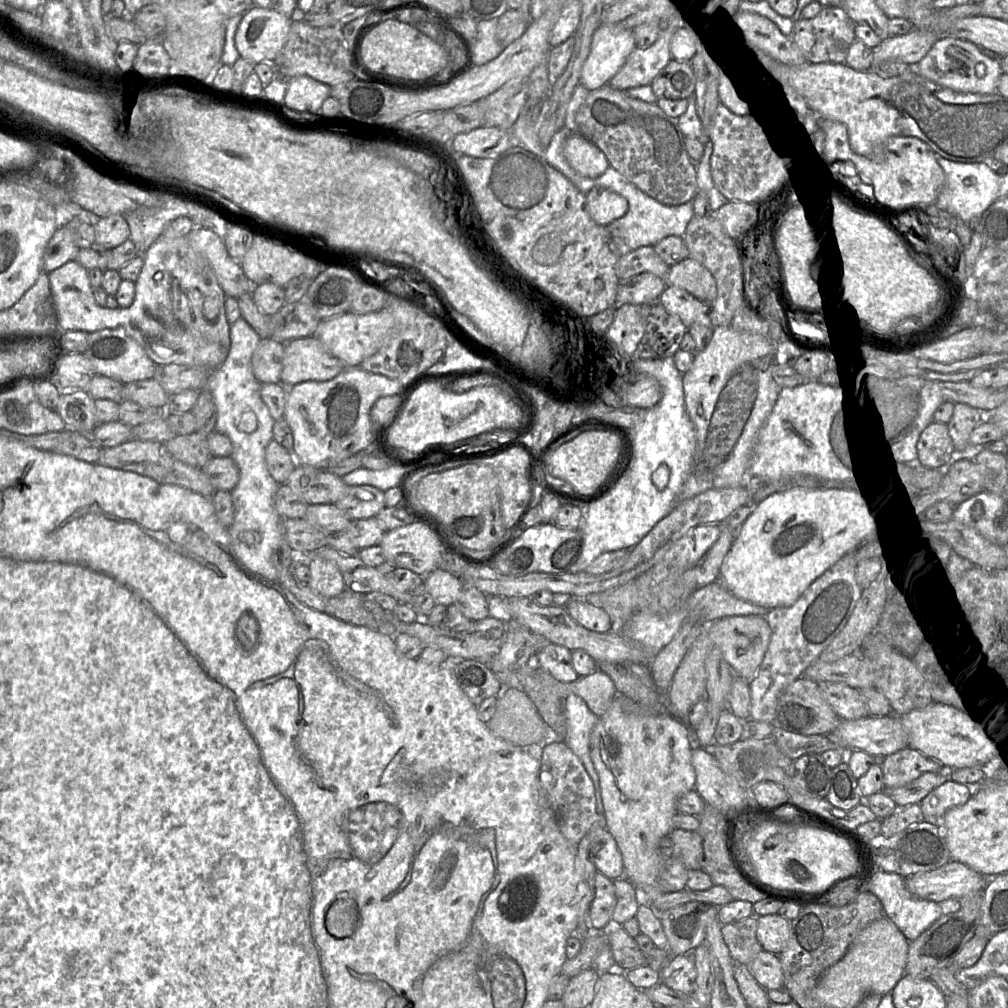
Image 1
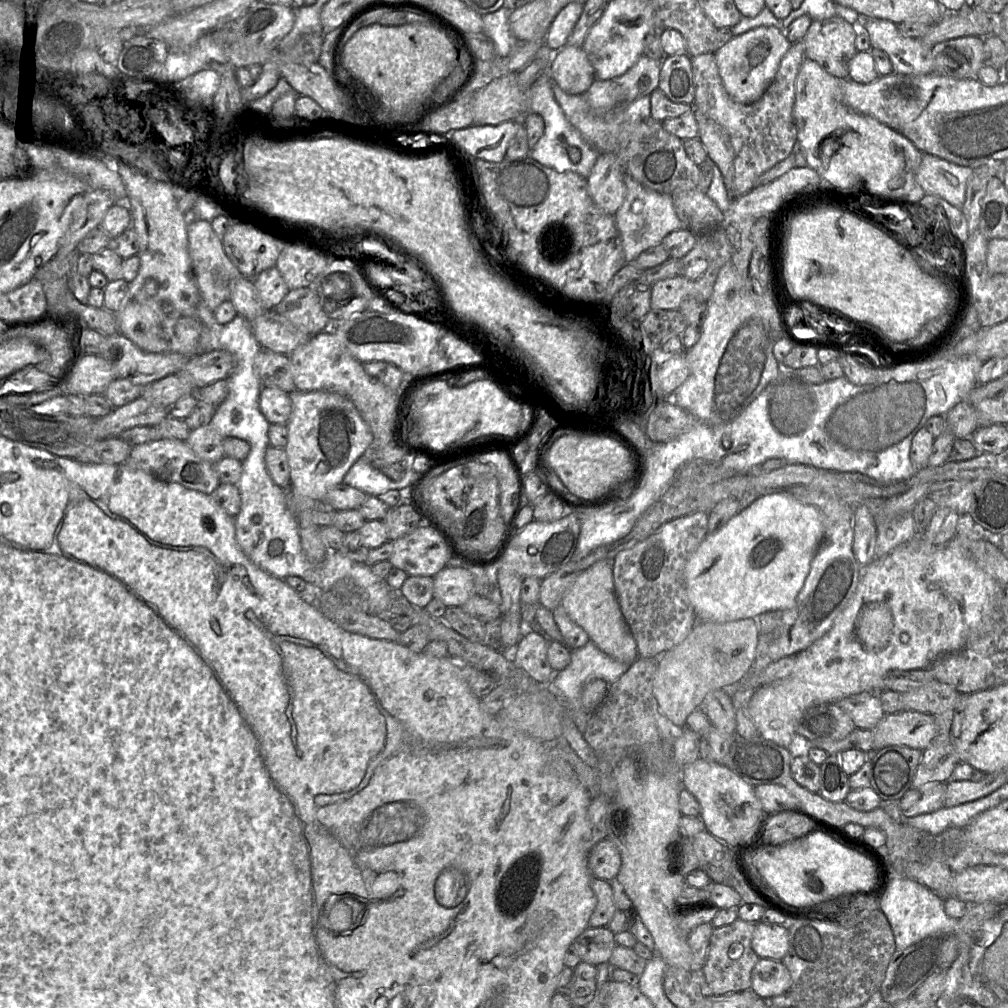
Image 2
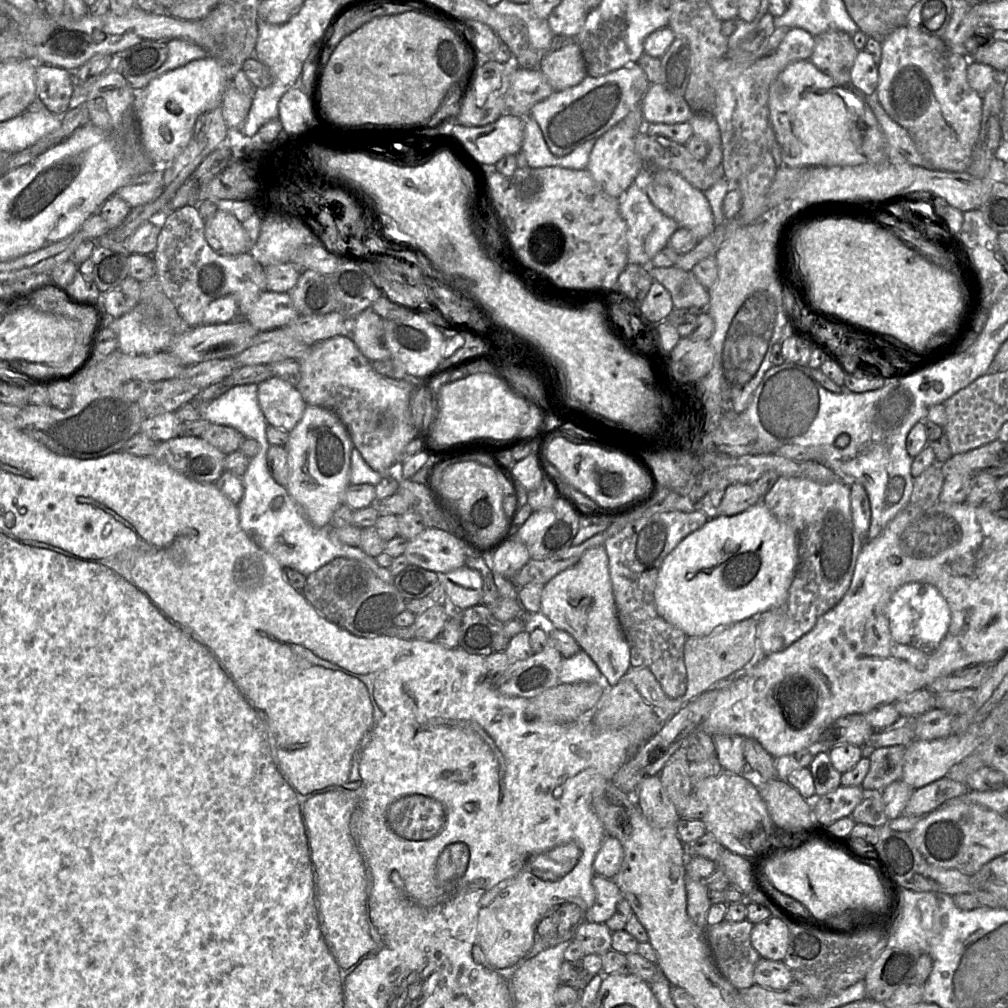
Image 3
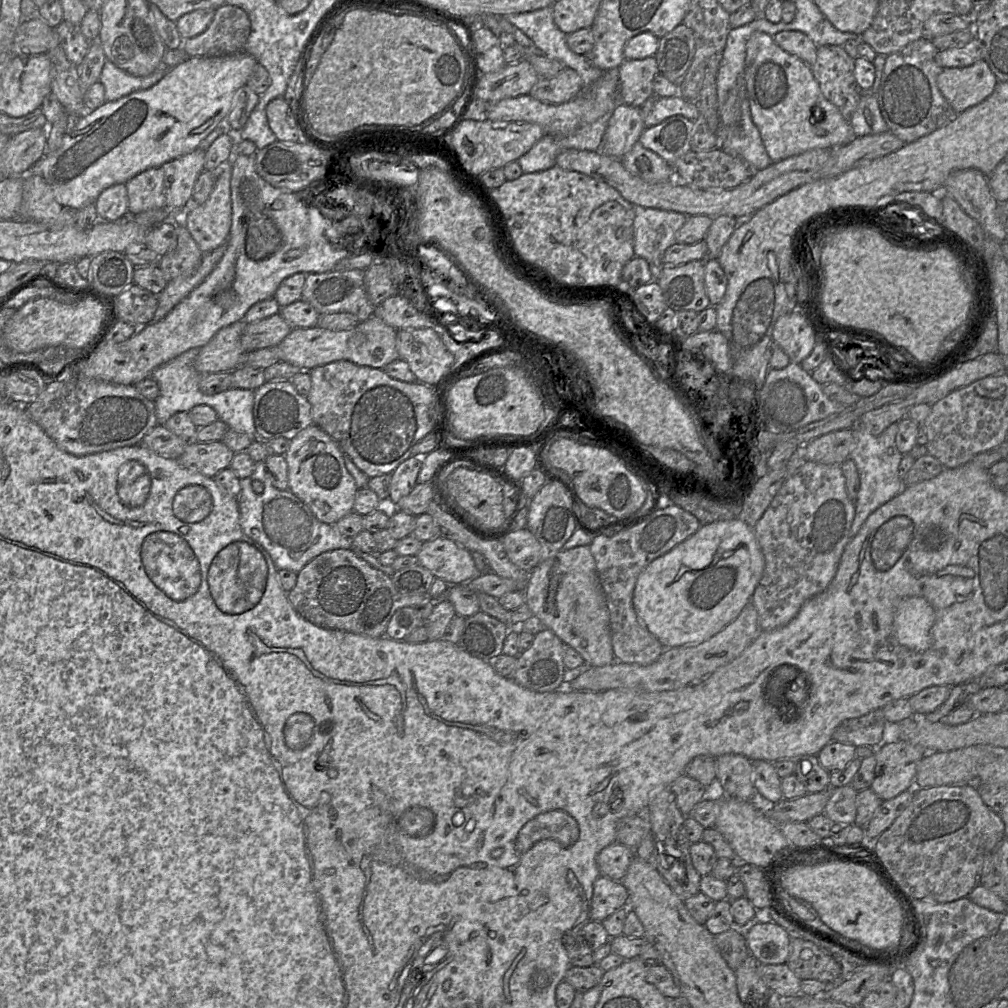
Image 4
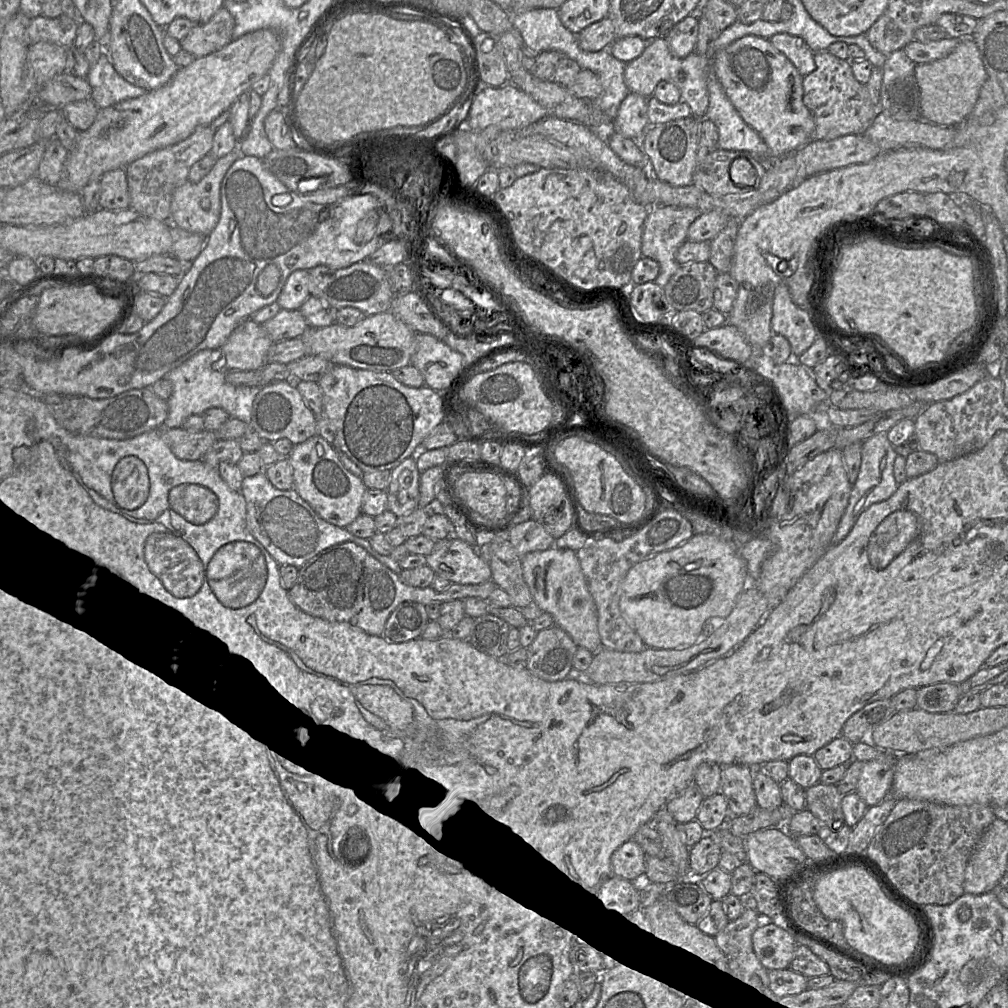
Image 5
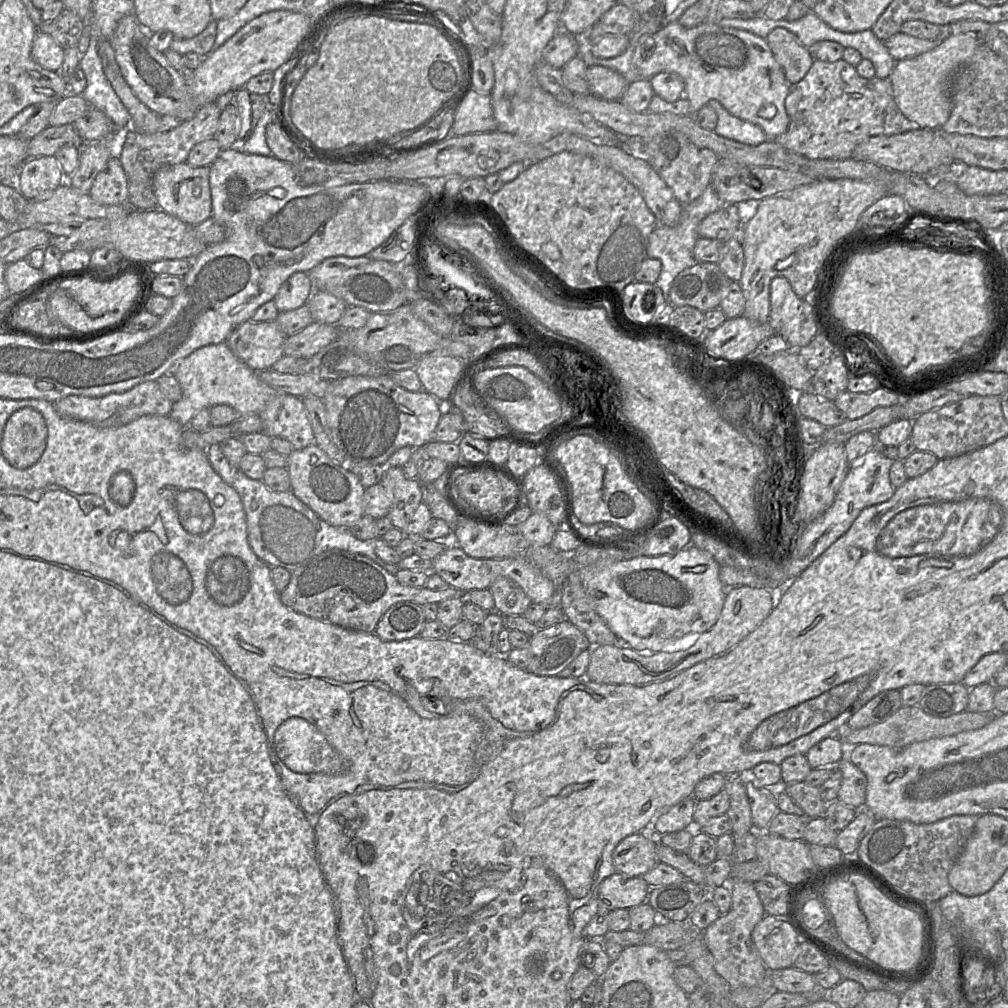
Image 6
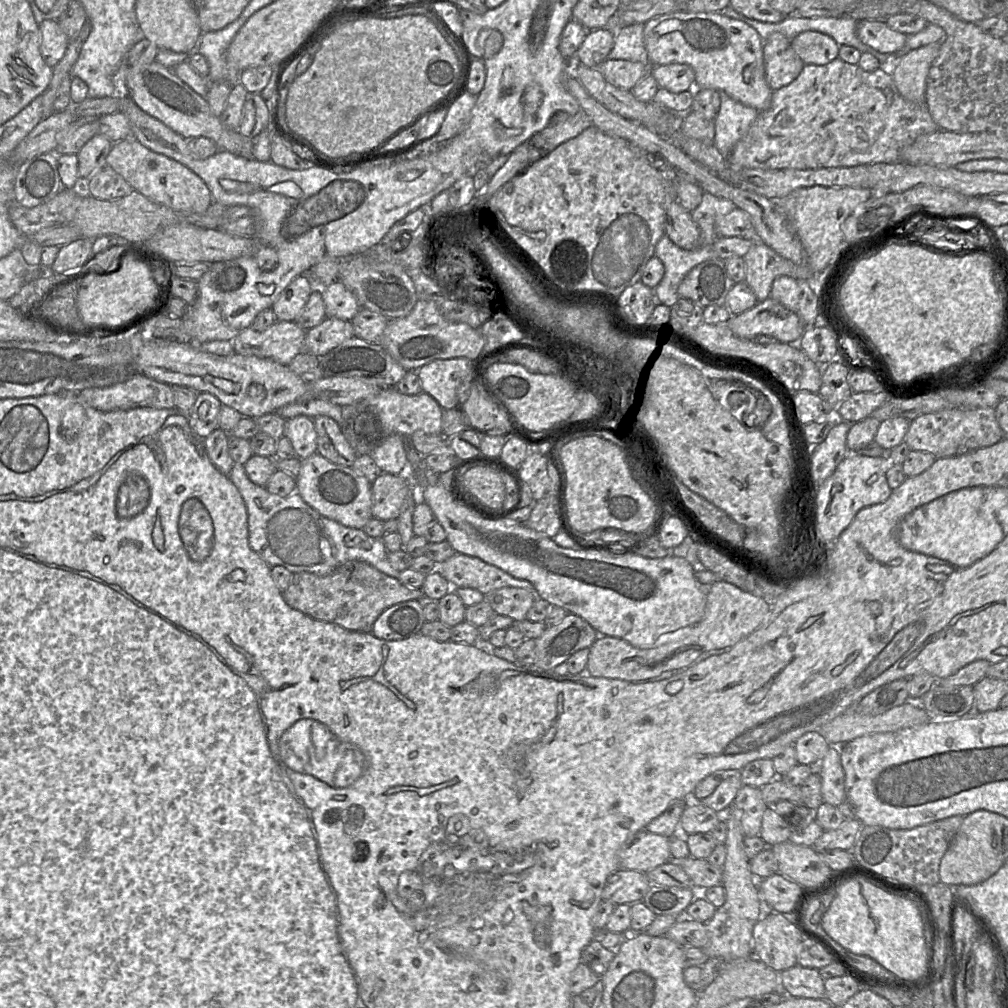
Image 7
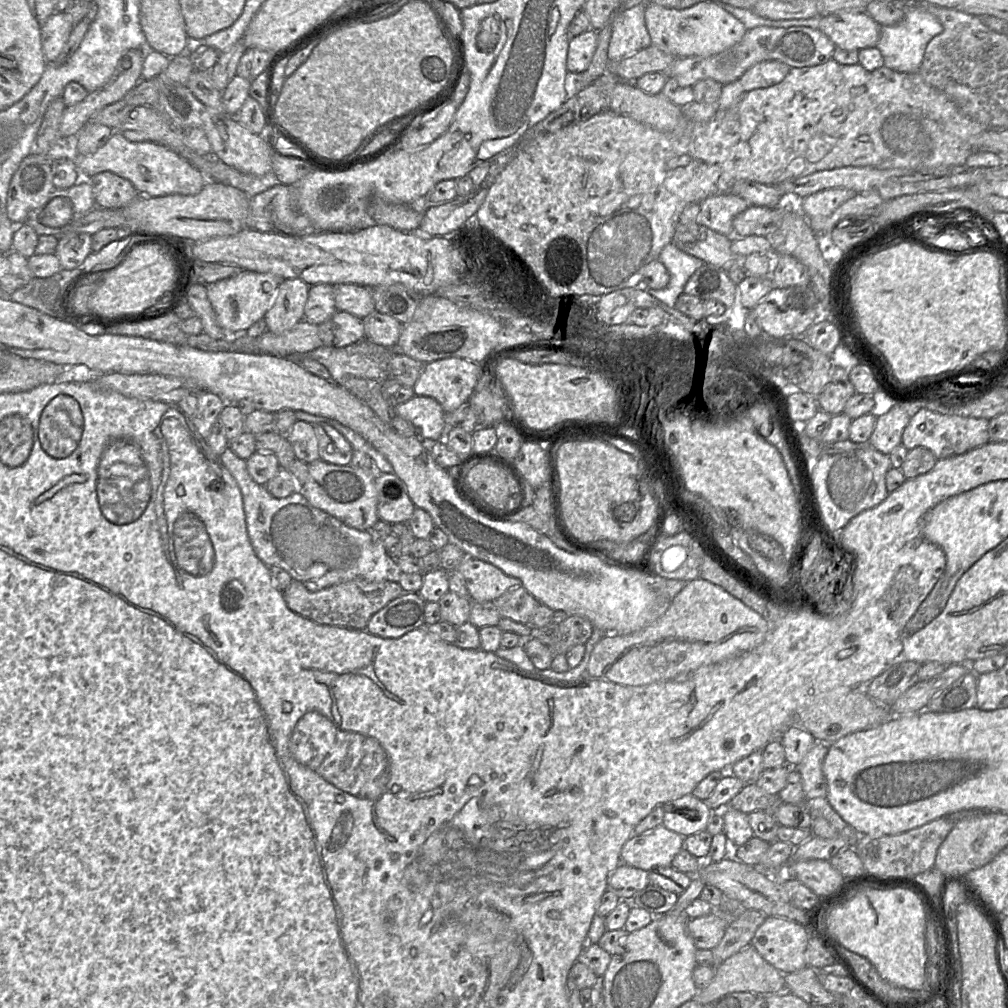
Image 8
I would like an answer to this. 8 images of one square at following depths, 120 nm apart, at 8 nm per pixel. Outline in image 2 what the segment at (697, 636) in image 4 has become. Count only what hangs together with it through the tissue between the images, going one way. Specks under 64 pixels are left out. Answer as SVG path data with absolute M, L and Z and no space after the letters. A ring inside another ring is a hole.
M788 491L758 497L723 527L708 533L684 568L686 594L700 622L724 623L776 610L793 609L809 573L811 561L824 538L820 511L796 500Z

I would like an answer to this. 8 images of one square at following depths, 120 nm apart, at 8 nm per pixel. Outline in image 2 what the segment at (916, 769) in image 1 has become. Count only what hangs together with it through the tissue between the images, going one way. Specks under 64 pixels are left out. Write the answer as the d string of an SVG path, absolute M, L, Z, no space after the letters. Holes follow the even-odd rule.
M908 746L874 750L870 786L882 801L900 800L911 788L922 753Z

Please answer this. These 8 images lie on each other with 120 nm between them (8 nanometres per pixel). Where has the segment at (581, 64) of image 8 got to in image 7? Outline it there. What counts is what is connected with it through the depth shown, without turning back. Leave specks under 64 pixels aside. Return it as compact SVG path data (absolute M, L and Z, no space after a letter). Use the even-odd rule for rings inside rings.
M610 28L590 30L575 54L579 63L598 68L611 52L615 34Z

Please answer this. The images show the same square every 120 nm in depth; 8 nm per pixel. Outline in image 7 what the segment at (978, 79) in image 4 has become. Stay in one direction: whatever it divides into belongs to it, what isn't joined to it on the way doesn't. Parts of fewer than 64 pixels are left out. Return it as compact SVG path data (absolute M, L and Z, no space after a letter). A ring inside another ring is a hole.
M937 41L892 60L888 67L902 97L915 103L925 102L929 70L940 52L941 45L942 41Z

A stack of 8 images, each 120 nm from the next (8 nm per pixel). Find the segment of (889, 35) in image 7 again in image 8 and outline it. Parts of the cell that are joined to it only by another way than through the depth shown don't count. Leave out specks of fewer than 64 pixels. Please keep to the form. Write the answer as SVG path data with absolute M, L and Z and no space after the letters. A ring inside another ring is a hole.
M837 11L819 16L818 29L836 47L847 50L876 47L880 36L880 25L864 11Z

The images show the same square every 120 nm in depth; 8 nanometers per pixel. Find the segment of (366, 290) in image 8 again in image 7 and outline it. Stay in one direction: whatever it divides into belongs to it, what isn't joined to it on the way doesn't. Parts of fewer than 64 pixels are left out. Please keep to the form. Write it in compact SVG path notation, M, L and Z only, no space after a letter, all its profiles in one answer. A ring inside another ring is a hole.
M339 280L321 286L326 317L351 321L361 306L354 294Z

